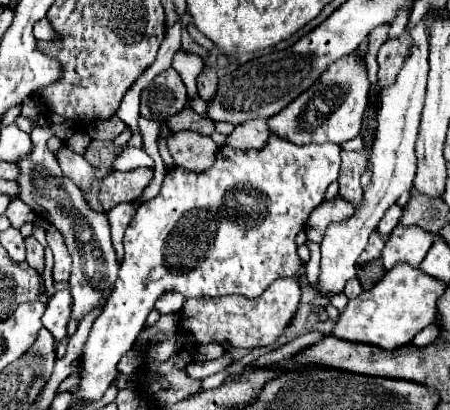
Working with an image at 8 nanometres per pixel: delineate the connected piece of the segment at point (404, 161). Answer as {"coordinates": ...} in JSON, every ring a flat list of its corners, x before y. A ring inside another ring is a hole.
{"coordinates":[[418,23,410,29,412,47,410,53,394,81,394,85,382,89,378,97,378,129,372,147,372,179,364,189,364,197,360,207,356,207,354,215,342,223,332,223,324,239,320,243,320,275,314,291,322,297,332,297,342,293,348,279,356,275,356,259,364,251,370,233,376,229,384,213,398,201,398,197,412,189,412,179,416,173,416,155,414,143,420,125,420,113,426,93,426,77,428,77,428,35,426,23]]}

